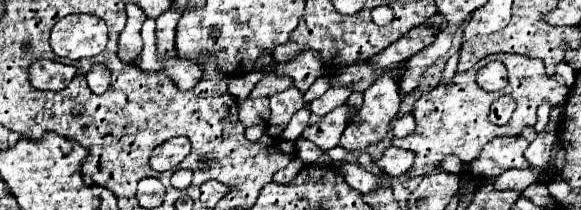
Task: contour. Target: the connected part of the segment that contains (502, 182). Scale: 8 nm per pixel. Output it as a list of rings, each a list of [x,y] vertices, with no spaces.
[[[510,169],[506,173],[502,173],[500,177],[496,177],[496,185],[500,189],[512,189],[512,191],[524,191],[528,185],[538,181],[540,171],[538,169],[526,169],[526,171],[518,171],[518,169]]]

